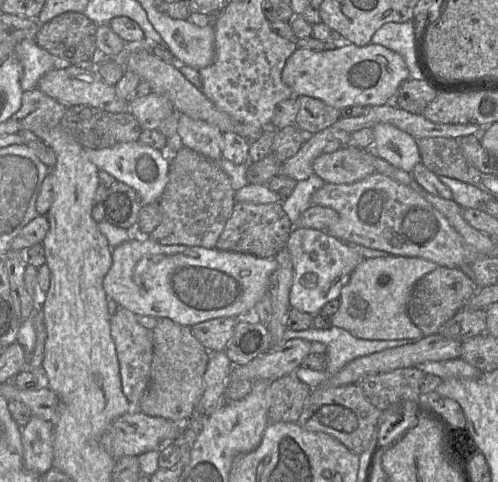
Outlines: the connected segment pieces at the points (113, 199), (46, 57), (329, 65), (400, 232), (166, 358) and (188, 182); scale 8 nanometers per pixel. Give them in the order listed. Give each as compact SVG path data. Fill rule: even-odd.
M117 181L107 187L104 199L105 220L110 224L135 229L143 206L141 197L132 187Z
M25 39L16 44L15 52L23 67L21 88L23 91L37 87L38 81L48 71L67 68L71 64L41 48L35 39Z
M370 43L363 47L348 44L325 51L297 48L287 59L281 76L294 97L309 96L341 110L350 106L380 106L391 102L410 72L400 54Z
M379 172L352 184L325 183L314 192L311 202L312 205L330 207L337 211L338 221L325 232L343 242L353 242L395 256L424 258L448 268L469 269L481 256L473 246L464 241L447 218L419 193Z
M157 318L153 333L153 359L149 386L138 409L149 416L161 417L177 423L190 420L204 392L204 373L210 352L195 338L188 326L167 318Z
M185 146L169 157L169 181L159 199L162 221L148 238L161 245L215 248L235 204L235 191L229 176L214 160Z

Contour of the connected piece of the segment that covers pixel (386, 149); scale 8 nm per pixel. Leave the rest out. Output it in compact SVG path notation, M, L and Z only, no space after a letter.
M379 123L372 129L373 151L378 157L408 173L421 162L414 137L389 123Z

